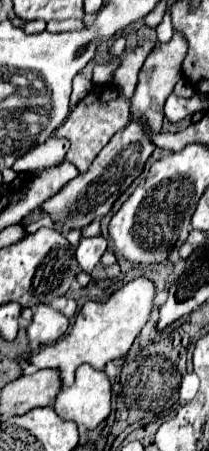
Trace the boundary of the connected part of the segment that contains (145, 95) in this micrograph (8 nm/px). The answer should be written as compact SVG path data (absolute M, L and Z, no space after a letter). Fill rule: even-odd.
M179 33L173 35L173 39L169 43L161 43L143 63L141 71L139 71L139 81L135 87L135 93L131 97L131 105L135 109L135 113L143 113L147 125L151 127L151 131L161 131L161 123L163 123L163 103L165 99L171 95L175 83L181 79L181 59L183 53L187 53L187 43L183 41L183 37L179 37Z

